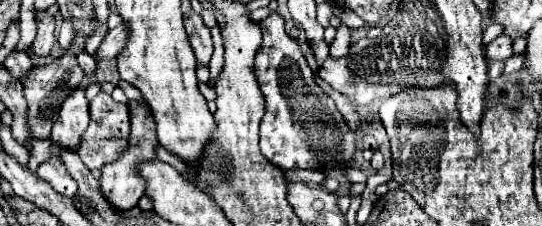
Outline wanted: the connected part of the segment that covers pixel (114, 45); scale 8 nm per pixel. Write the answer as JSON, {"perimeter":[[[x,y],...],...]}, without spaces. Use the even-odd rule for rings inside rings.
{"perimeter":[[[123,21],[119,27],[109,29],[107,37],[103,39],[103,43],[101,43],[101,47],[99,47],[97,55],[95,55],[97,63],[103,61],[103,59],[113,59],[113,57],[117,57],[117,55],[121,53],[121,49],[127,45],[127,39],[129,39],[129,29],[127,29],[125,21]]]}

